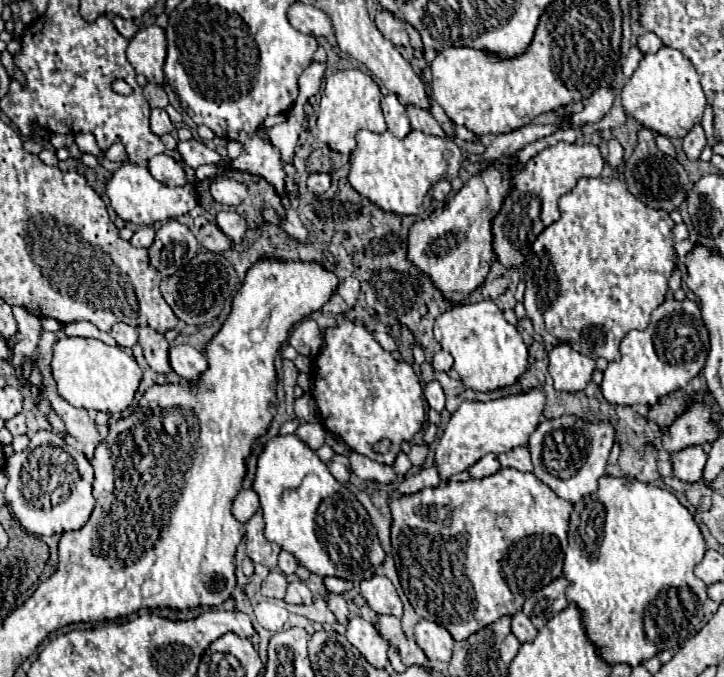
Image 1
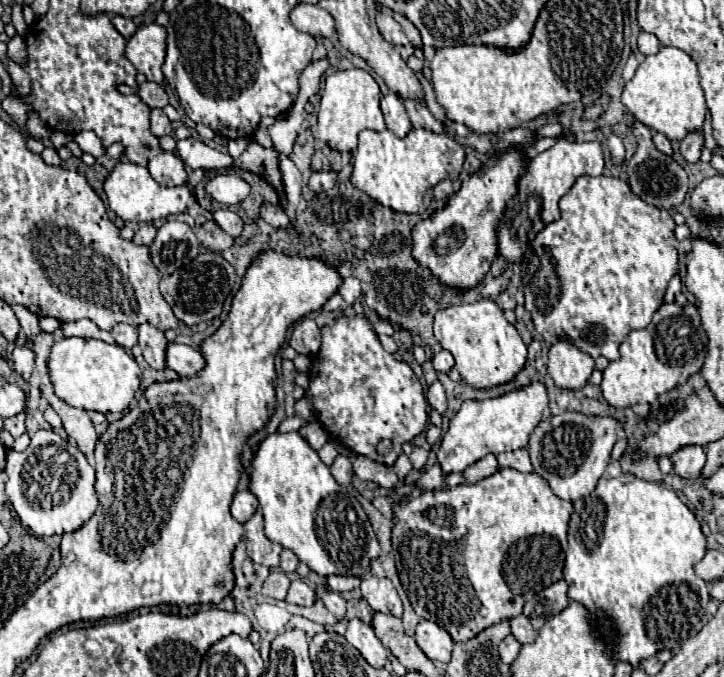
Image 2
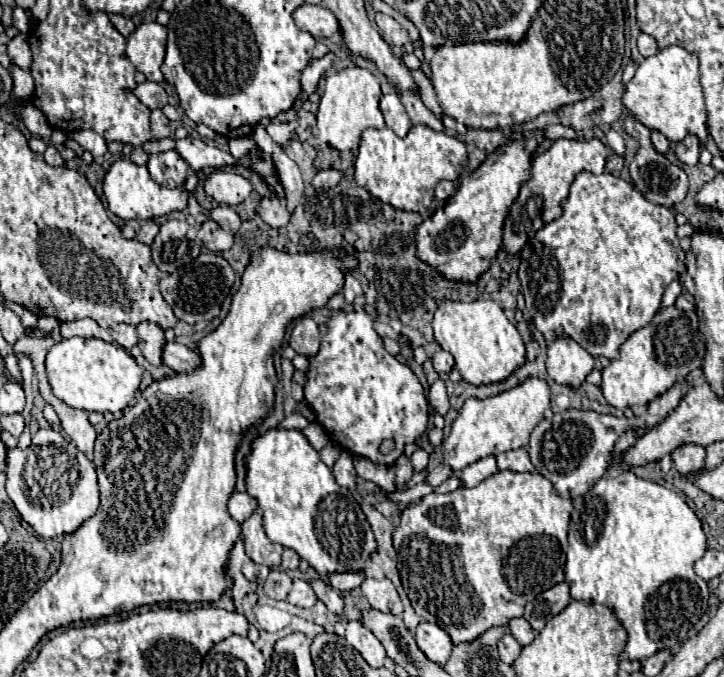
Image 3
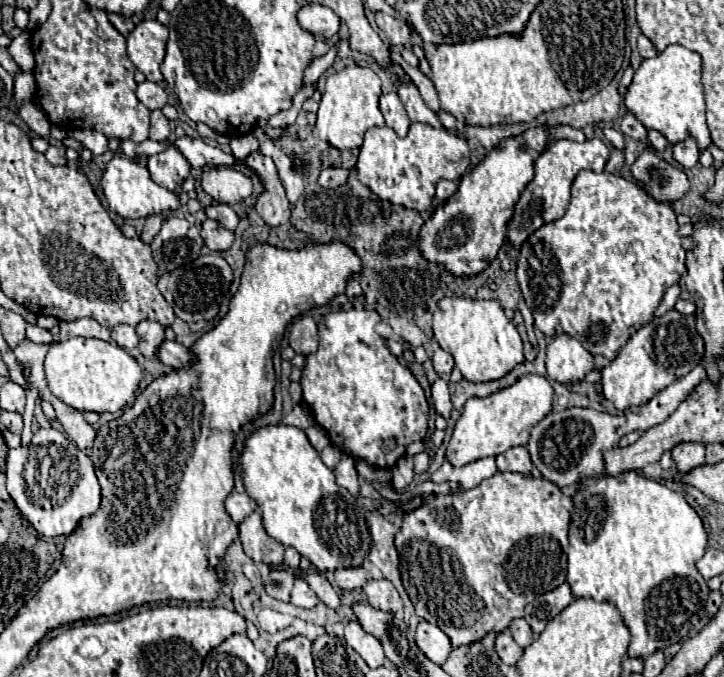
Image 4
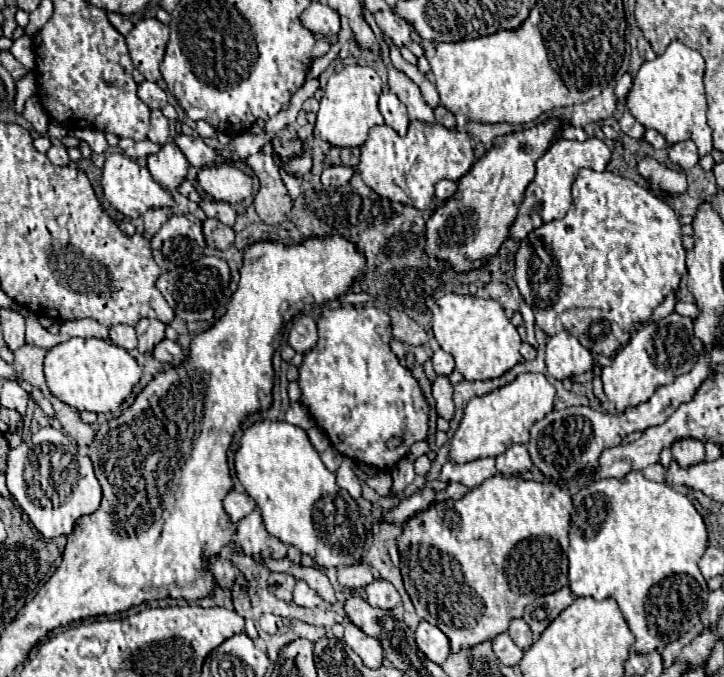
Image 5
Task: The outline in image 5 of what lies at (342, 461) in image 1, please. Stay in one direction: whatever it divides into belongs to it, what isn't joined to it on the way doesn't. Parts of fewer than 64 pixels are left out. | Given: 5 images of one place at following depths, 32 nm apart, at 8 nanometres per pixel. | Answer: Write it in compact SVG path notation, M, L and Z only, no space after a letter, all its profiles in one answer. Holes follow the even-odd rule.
M344 458L342 466L340 466L338 472L336 472L336 478L338 478L338 486L344 488L344 490L348 490L348 494L350 494L354 500L362 498L362 486L360 486L358 478L356 478L354 472L352 472L352 460L350 460L350 458Z

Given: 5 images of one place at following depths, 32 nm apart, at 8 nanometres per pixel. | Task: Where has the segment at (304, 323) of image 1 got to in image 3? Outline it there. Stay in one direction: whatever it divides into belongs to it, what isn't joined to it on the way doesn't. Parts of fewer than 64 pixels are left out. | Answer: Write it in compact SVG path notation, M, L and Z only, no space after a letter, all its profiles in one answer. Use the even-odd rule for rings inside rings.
M302 316L294 322L290 334L290 346L304 356L314 356L320 348L320 332L318 324L310 316Z

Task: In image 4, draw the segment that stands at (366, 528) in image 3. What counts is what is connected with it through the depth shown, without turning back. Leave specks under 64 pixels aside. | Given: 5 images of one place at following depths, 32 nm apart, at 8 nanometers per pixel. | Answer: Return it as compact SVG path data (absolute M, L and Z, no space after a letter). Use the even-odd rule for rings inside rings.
M282 422L266 424L262 428L252 430L244 440L244 450L240 454L240 470L248 496L252 496L258 502L258 508L262 510L264 528L268 536L272 536L284 546L296 548L320 572L362 566L372 540L370 530L366 526L366 518L360 510L354 510L354 498L348 492L340 492L340 486L334 480L334 472L324 466L304 430Z

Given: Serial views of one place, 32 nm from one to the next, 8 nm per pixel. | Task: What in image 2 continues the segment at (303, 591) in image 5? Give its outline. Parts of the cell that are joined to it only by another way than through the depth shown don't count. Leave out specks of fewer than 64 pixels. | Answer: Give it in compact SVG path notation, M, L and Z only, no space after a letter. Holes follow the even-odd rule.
M294 580L292 582L292 586L288 590L288 596L286 596L286 602L298 604L298 606L312 606L314 600L316 600L316 594L304 580Z

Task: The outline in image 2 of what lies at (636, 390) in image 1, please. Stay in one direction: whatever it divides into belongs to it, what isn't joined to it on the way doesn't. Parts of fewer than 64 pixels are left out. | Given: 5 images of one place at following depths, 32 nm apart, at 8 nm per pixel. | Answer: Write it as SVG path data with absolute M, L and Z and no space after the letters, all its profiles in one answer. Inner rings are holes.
M676 302L662 304L654 312L654 318L660 318L660 328L656 322L650 322L644 330L630 332L628 338L620 344L620 360L610 362L602 372L602 394L606 402L616 408L652 404L672 388L686 384L686 380L704 364L706 346L702 340L704 332L700 330L700 316L696 306L682 308Z

